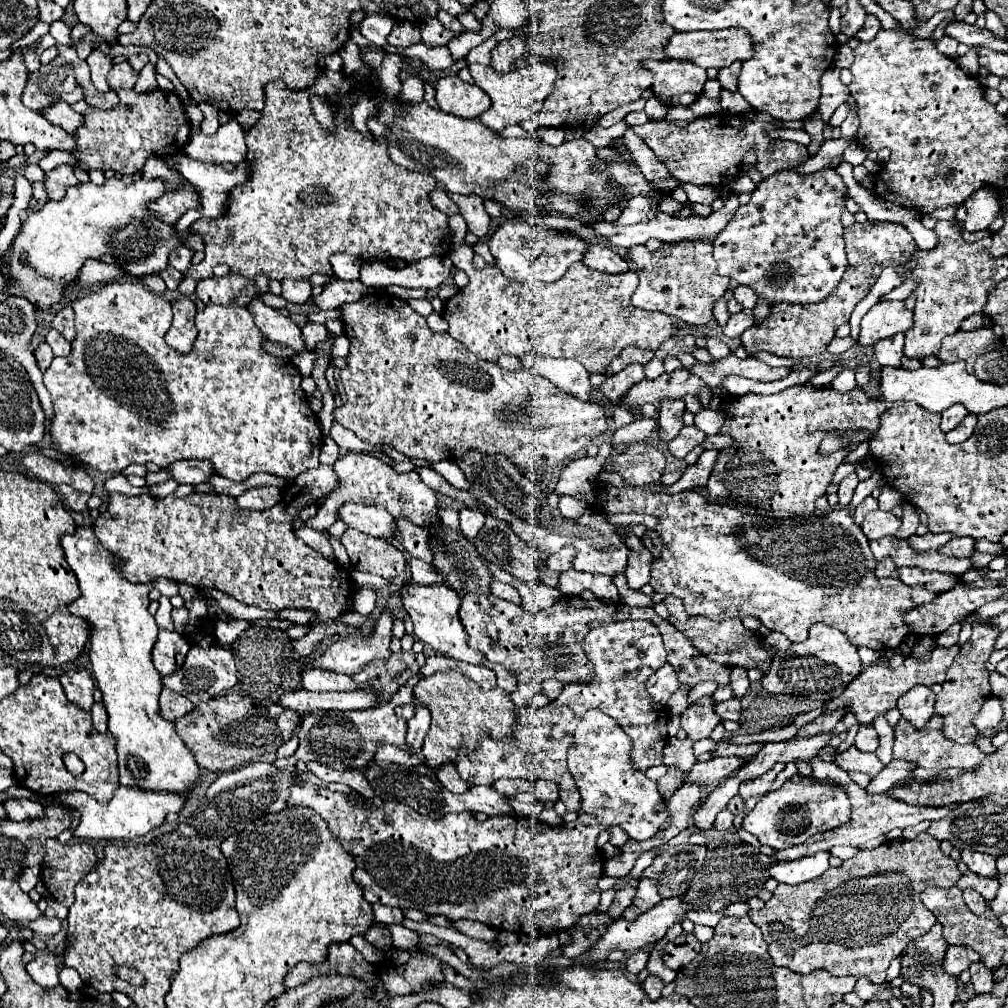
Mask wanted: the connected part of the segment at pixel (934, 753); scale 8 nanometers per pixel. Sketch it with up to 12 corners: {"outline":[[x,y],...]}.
{"outline":[[942,717],[924,729],[900,719],[894,759],[918,761],[912,779],[972,769],[984,753],[944,737]]}

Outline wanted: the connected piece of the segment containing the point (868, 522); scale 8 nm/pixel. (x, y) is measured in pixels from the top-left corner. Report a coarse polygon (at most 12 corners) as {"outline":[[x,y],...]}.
{"outline":[[872,511],[862,521],[868,539],[894,535],[900,519],[890,511]]}

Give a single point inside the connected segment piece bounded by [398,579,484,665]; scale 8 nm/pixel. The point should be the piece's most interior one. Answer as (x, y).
(434, 608)

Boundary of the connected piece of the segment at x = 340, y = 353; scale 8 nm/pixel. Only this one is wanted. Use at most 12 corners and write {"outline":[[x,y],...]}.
{"outline":[[342,335],[335,338],[331,357],[346,357],[350,341]]}

